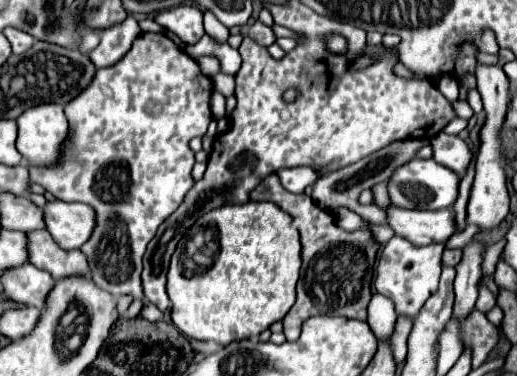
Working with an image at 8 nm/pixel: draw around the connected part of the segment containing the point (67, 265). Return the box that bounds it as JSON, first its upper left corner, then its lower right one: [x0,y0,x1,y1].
[26,230,90,280]

